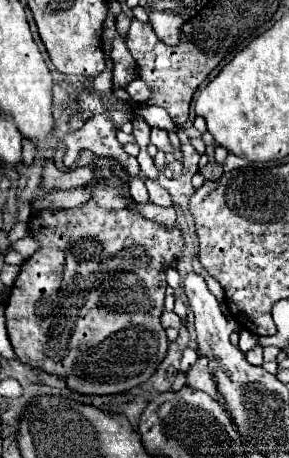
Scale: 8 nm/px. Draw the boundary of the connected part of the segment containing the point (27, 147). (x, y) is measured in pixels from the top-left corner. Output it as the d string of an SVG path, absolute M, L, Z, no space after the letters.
M24 140L22 142L22 166L30 168L34 158L36 158L36 146L30 140Z

